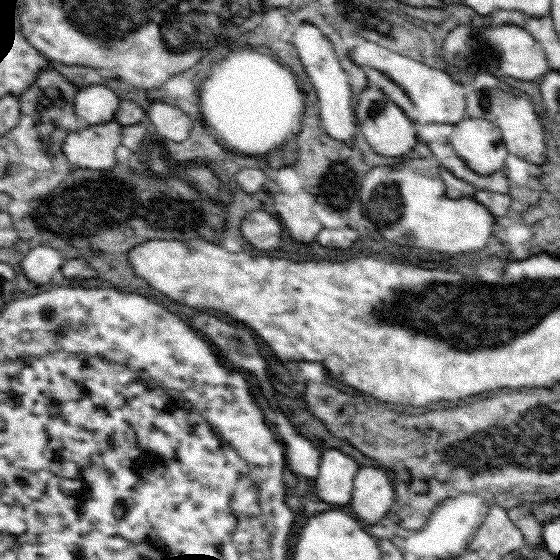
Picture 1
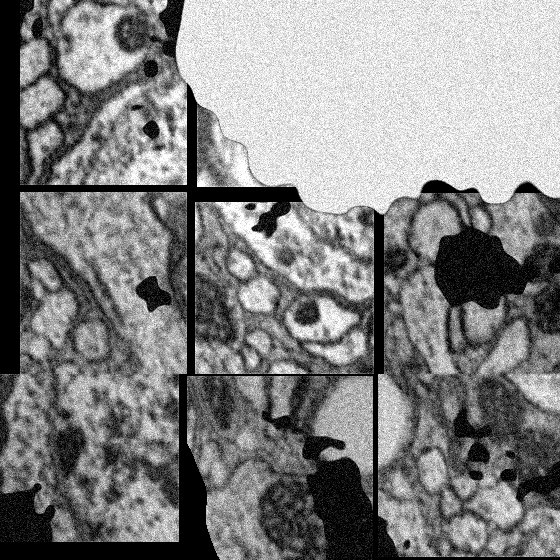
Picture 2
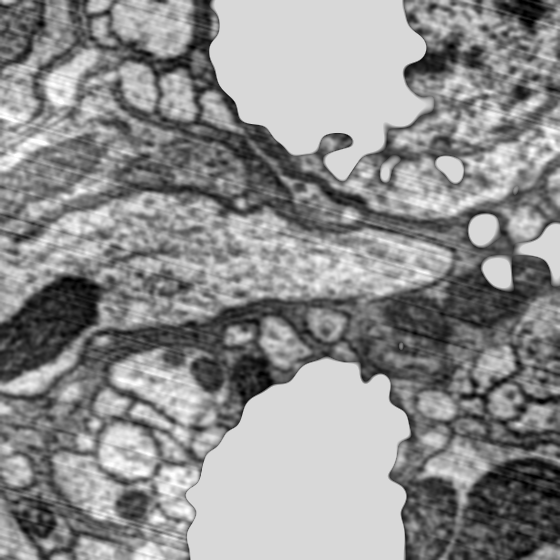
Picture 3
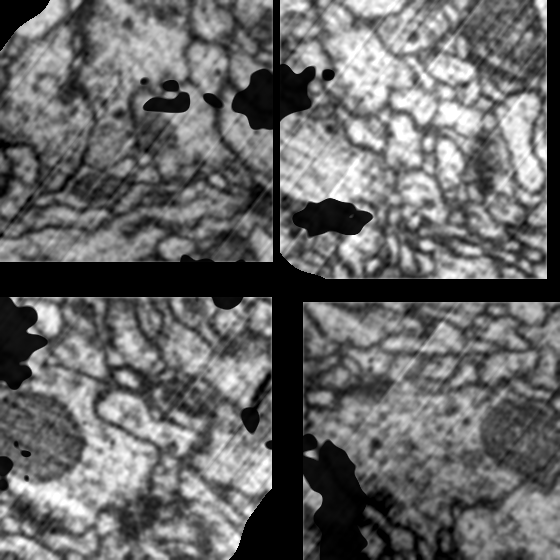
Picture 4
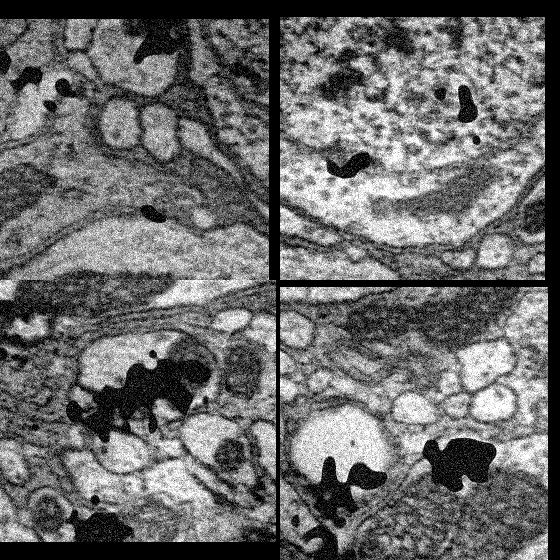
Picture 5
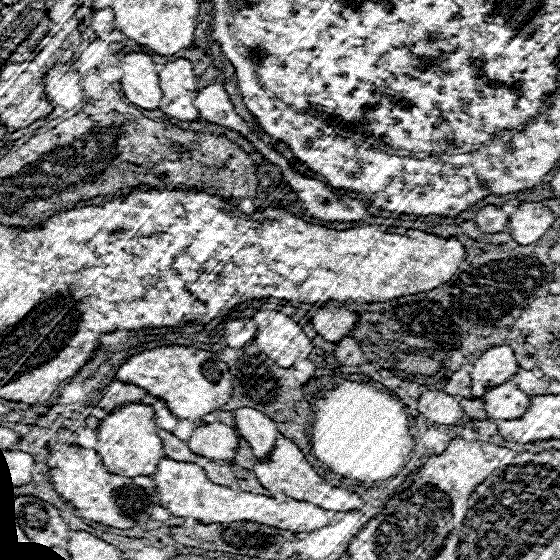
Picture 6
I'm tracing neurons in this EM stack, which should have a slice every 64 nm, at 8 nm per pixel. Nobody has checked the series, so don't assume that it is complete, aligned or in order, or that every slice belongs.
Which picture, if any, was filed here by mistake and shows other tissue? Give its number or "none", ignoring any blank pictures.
4

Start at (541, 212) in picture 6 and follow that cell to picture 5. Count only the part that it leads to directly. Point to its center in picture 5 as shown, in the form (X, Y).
(495, 251)

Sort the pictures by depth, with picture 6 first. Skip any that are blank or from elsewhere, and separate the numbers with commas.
6, 3, 2, 1, 5

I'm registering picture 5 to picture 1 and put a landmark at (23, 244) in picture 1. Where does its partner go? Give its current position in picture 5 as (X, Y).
(522, 262)

